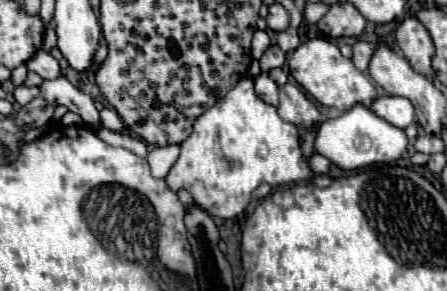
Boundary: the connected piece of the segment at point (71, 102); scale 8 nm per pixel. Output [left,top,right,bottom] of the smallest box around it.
[40,76,98,128]

